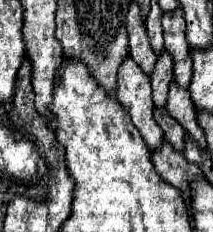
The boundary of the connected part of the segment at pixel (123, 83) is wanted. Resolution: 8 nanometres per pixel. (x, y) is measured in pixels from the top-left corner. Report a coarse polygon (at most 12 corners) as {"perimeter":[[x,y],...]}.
{"perimeter":[[132,58],[118,70],[116,100],[150,150],[164,144],[150,78]]}

